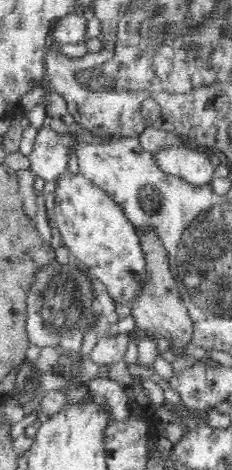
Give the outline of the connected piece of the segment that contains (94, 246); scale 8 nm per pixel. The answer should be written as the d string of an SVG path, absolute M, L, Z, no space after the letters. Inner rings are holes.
M68 172L56 180L53 211L62 242L69 248L70 254L88 267L96 279L100 279L114 304L118 303L131 309L137 303L136 299L142 293L144 285L150 281L150 270L145 262L146 252L140 242L140 236L122 206L80 174L73 175Z

